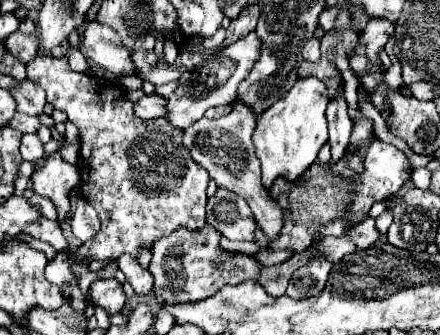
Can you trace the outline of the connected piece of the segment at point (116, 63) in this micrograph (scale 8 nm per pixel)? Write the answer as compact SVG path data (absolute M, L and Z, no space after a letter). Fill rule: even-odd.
M87 23L81 47L89 61L111 71L113 75L139 75L133 65L131 51L123 45L121 37L111 27L101 23Z

